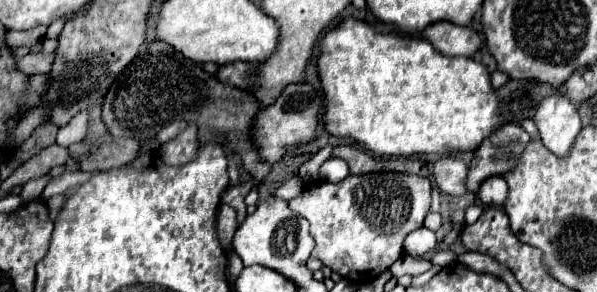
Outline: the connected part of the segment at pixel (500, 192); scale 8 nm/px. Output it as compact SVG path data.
M492 176L478 190L478 198L484 204L484 208L502 208L506 204L506 196L508 196L508 184L502 176Z

